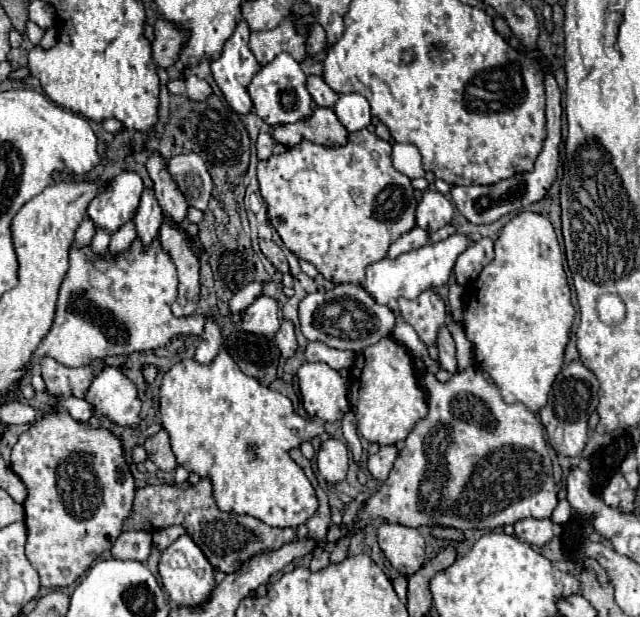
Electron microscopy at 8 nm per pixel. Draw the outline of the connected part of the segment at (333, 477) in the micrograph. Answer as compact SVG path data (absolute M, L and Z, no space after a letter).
M337 438L325 440L321 444L319 452L317 452L317 468L319 468L319 474L329 484L337 484L337 482L345 480L347 466L349 466L347 446L341 440L337 440Z

